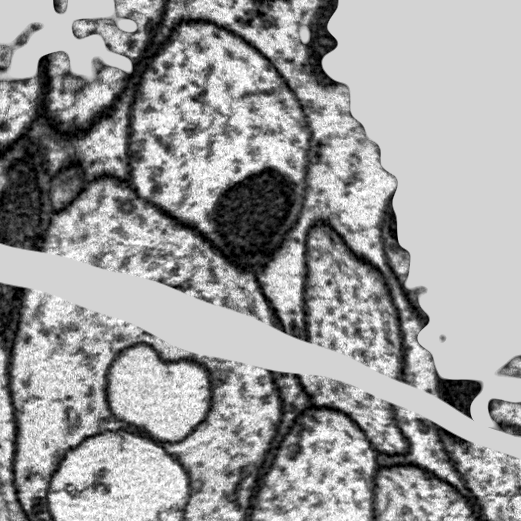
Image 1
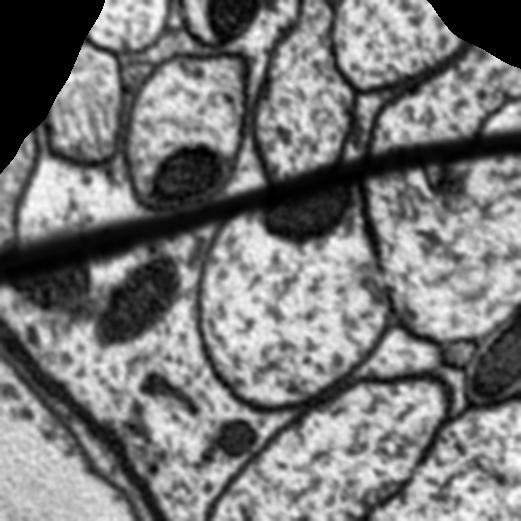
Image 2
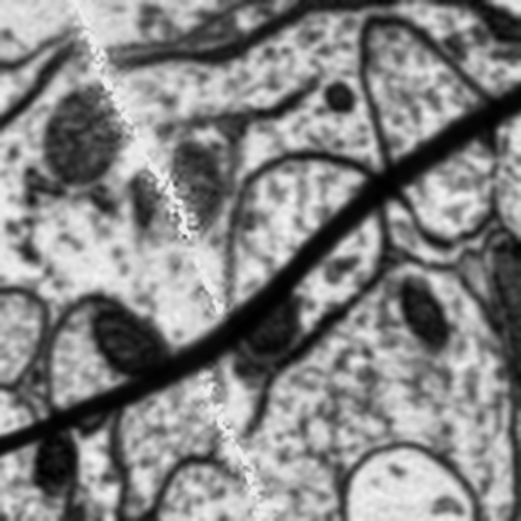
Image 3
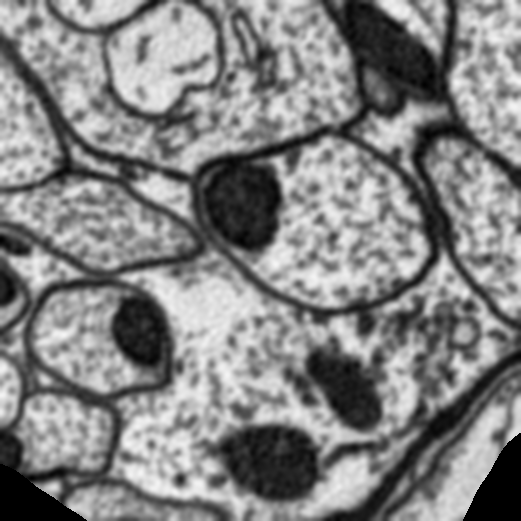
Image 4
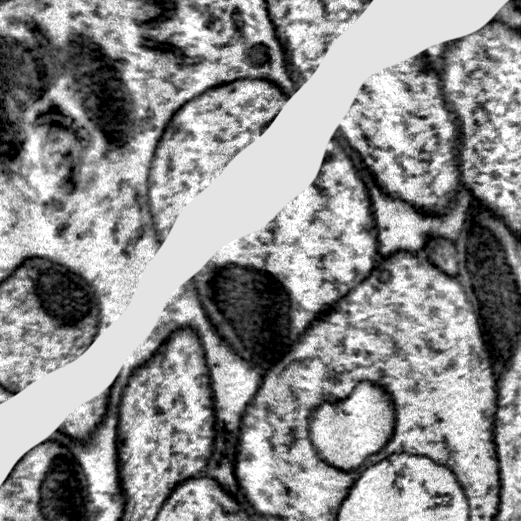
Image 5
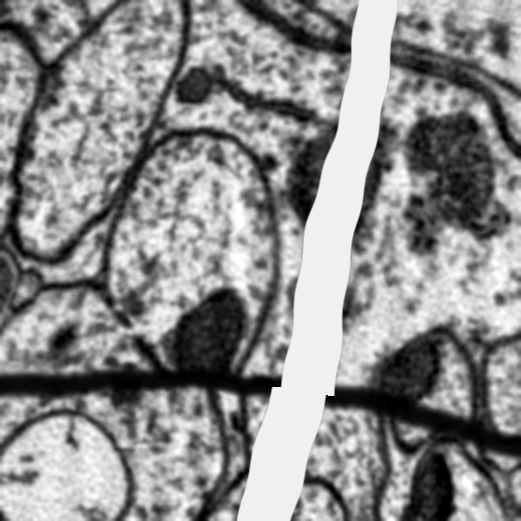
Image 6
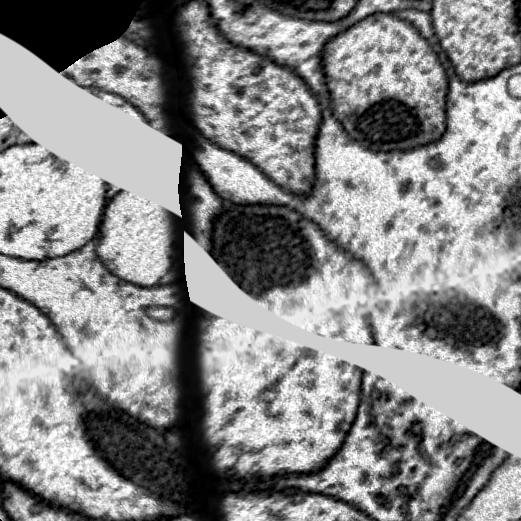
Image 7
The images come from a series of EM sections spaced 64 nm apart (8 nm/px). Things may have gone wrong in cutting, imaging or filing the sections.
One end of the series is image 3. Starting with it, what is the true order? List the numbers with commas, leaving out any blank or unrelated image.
3, 6, 2, 5, 1, 7, 4

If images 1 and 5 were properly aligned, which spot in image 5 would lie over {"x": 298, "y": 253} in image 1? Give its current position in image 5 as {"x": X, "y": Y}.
{"x": 211, "y": 341}

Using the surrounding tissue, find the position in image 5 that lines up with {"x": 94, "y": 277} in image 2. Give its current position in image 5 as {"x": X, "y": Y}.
{"x": 55, "y": 93}

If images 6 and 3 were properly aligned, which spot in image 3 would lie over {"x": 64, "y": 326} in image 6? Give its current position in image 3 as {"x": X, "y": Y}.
{"x": 422, "y": 295}

